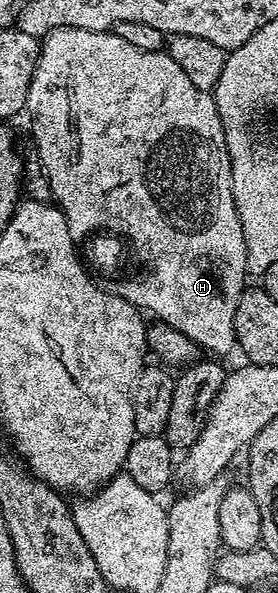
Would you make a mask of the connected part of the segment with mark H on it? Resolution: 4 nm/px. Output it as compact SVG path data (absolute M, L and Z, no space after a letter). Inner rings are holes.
M61 26L51 30L45 34L40 42L40 53L36 56L36 66L32 69L32 79L30 80L30 88L28 89L28 105L26 114L32 117L32 138L34 141L34 149L40 157L40 167L44 169L44 174L48 178L48 183L52 189L52 196L55 205L60 207L64 213L64 219L68 225L68 230L73 236L80 234L88 234L87 236L95 235L97 232L111 232L113 235L122 236L123 241L133 246L142 257L148 261L148 271L141 276L137 282L129 284L125 290L122 290L122 297L130 304L134 304L136 309L141 312L147 312L153 319L165 322L168 326L173 326L176 330L181 330L191 342L195 342L201 351L209 350L209 355L220 356L216 354L228 354L231 350L237 349L236 333L234 332L234 312L238 308L238 300L244 294L246 283L244 277L250 274L248 268L248 253L246 252L246 236L242 232L242 224L238 216L238 208L234 204L234 192L232 191L232 161L228 155L226 148L226 136L224 135L224 125L218 116L218 108L216 107L215 97L209 91L196 90L194 84L190 84L190 76L186 76L186 72L182 72L182 68L178 68L178 64L167 52L155 50L154 52L142 52L142 48L134 48L134 44L126 44L126 40L122 40L114 32L105 32L102 30L75 30L69 26Z

